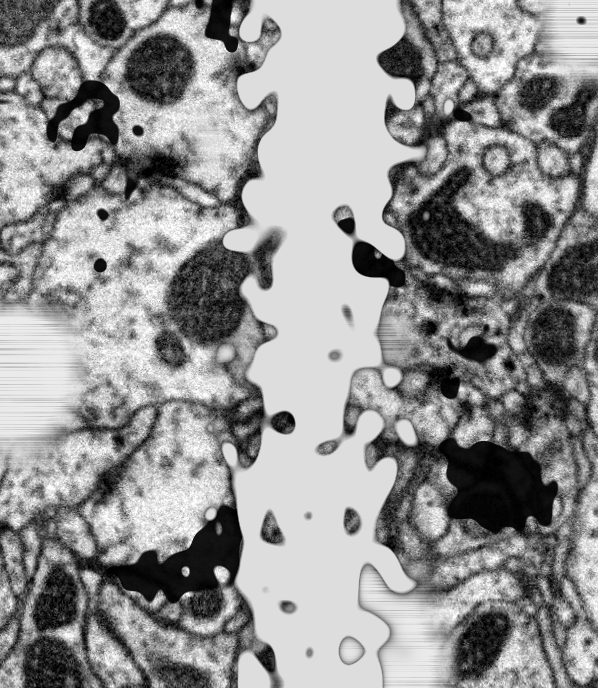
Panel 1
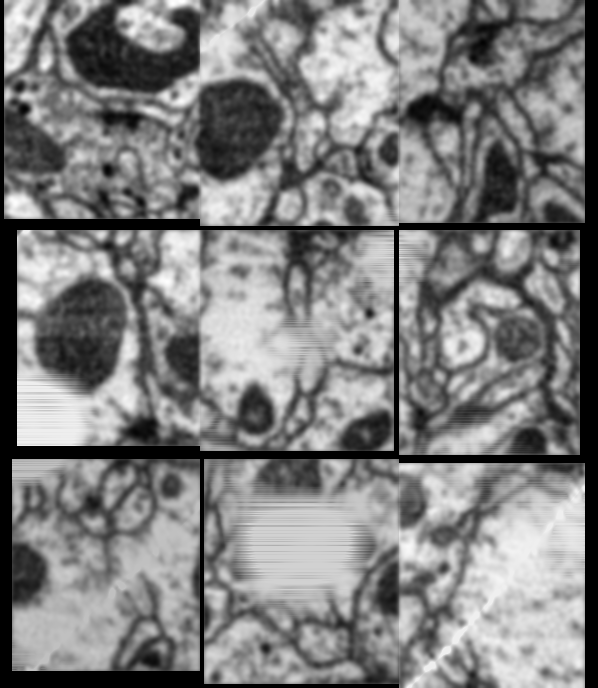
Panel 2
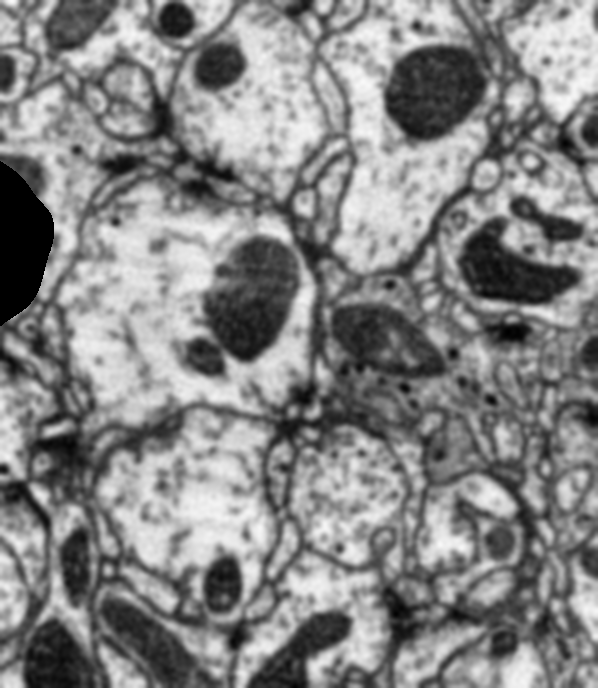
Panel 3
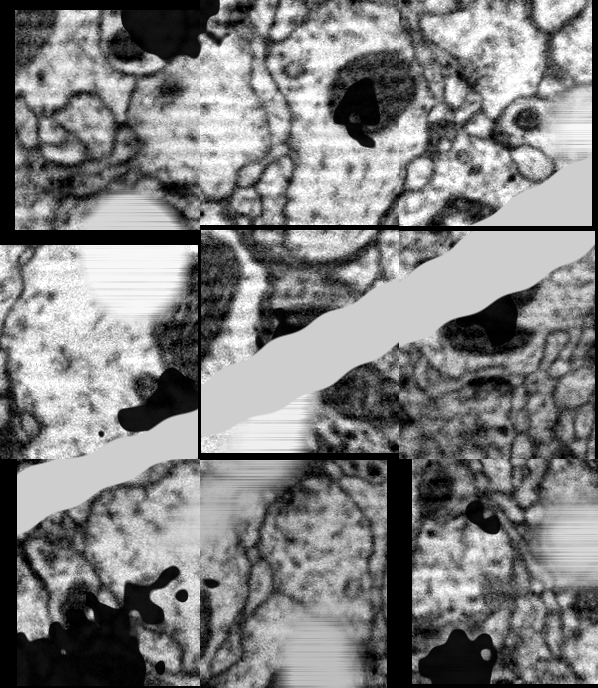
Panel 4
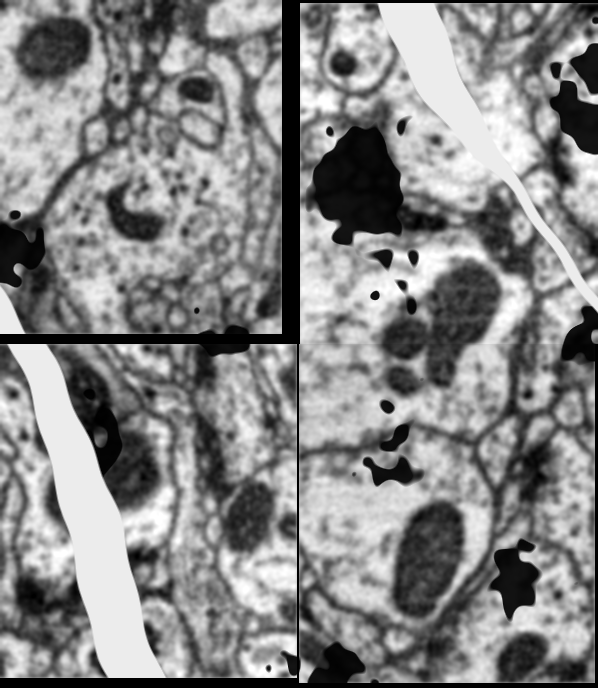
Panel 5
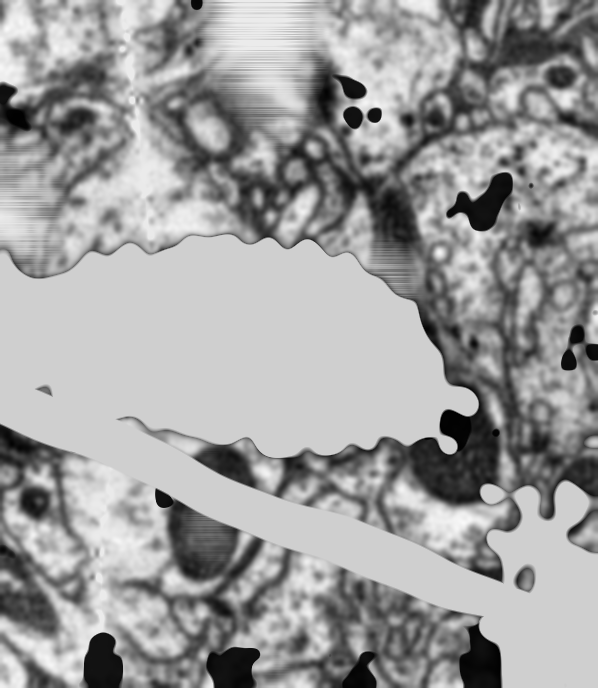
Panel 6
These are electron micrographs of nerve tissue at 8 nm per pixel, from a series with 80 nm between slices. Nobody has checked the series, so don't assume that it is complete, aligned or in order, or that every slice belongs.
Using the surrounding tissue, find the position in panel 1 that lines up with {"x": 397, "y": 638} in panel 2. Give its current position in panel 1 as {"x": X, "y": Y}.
{"x": 150, "y": 116}

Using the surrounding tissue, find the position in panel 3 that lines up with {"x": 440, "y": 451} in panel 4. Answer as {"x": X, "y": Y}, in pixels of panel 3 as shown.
{"x": 467, "y": 397}

